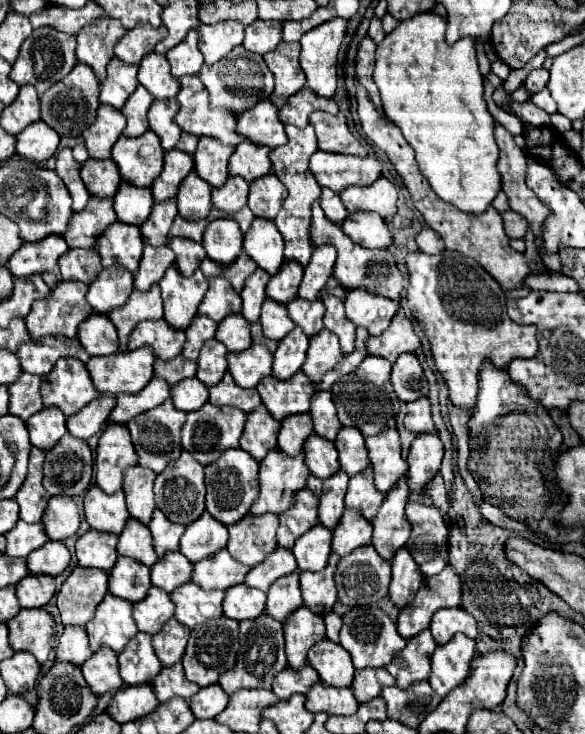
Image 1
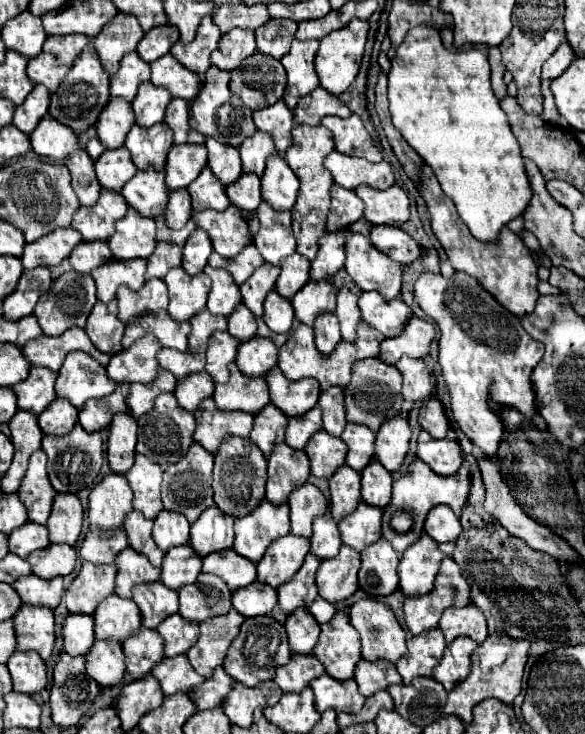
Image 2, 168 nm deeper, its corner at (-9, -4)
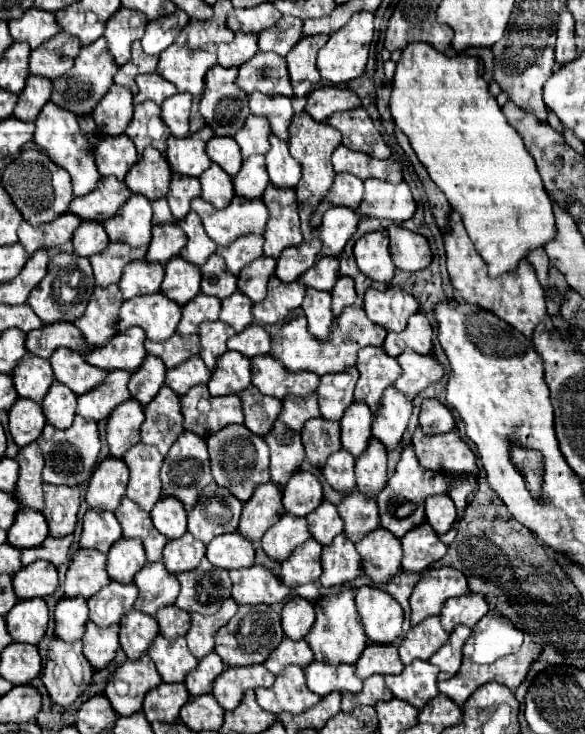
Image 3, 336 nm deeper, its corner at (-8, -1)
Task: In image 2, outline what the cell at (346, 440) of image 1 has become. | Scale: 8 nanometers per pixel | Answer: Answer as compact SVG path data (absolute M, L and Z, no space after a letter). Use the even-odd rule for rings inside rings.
M347 423L341 439L349 447L347 453L347 465L361 471L371 459L373 459L373 445L375 445L375 433L367 429L367 425L355 425Z

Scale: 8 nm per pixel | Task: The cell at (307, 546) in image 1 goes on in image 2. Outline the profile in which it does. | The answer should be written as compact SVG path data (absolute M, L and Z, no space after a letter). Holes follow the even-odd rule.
M329 513L315 517L313 535L311 535L311 553L315 553L321 559L329 559L339 553L339 547L341 539L335 519Z

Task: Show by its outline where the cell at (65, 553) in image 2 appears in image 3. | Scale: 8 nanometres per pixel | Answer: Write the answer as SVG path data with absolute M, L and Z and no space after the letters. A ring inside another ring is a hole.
M48 536L40 546L22 550L22 566L28 566L36 560L48 560L54 566L62 566L68 562L70 544L72 544L72 536L66 536L66 538L50 538Z

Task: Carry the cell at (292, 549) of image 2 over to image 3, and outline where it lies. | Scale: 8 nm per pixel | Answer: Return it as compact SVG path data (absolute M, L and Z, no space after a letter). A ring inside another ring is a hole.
M284 514L262 538L262 548L266 556L274 562L284 562L296 546L302 546L306 540L310 540L308 522L306 518L294 518L290 514Z

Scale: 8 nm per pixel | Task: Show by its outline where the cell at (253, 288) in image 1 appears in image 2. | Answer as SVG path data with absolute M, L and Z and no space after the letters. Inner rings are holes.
M265 263L263 267L255 269L255 273L241 285L243 303L251 309L251 313L255 317L263 315L263 301L265 301L267 293L275 287L279 273L281 273L279 267Z

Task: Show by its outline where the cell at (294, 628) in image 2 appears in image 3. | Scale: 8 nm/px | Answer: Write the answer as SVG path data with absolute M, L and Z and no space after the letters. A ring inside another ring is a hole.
M290 598L282 608L282 630L290 640L304 640L314 626L314 606L302 598Z

